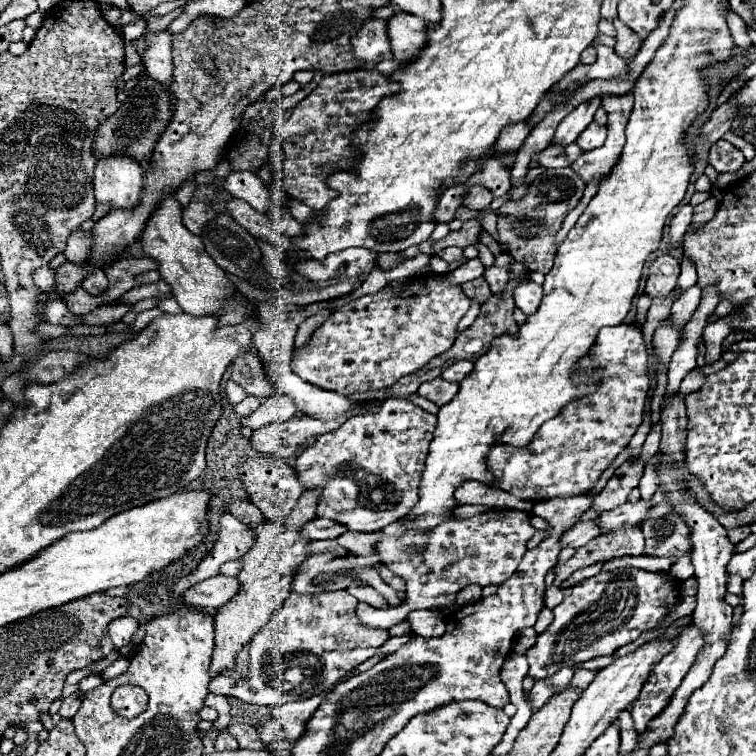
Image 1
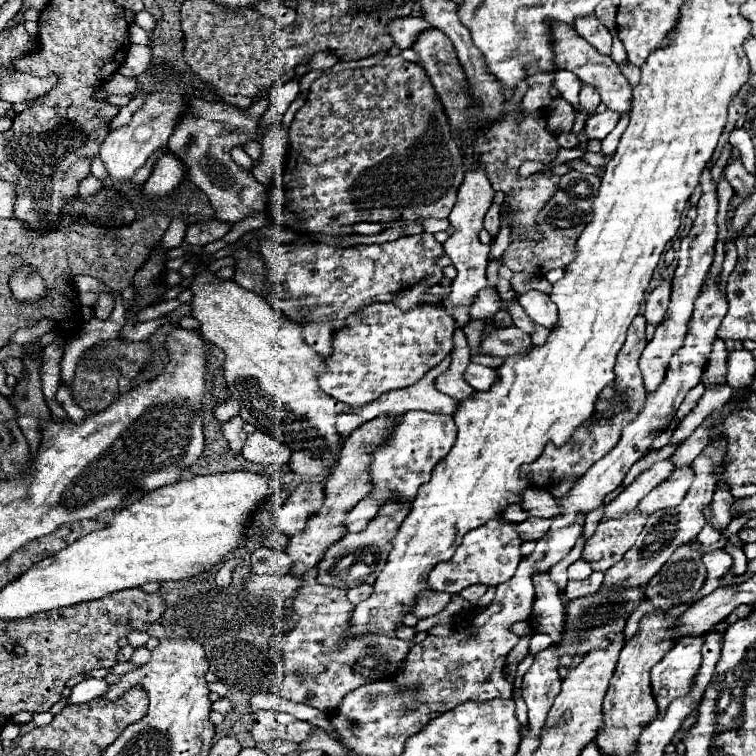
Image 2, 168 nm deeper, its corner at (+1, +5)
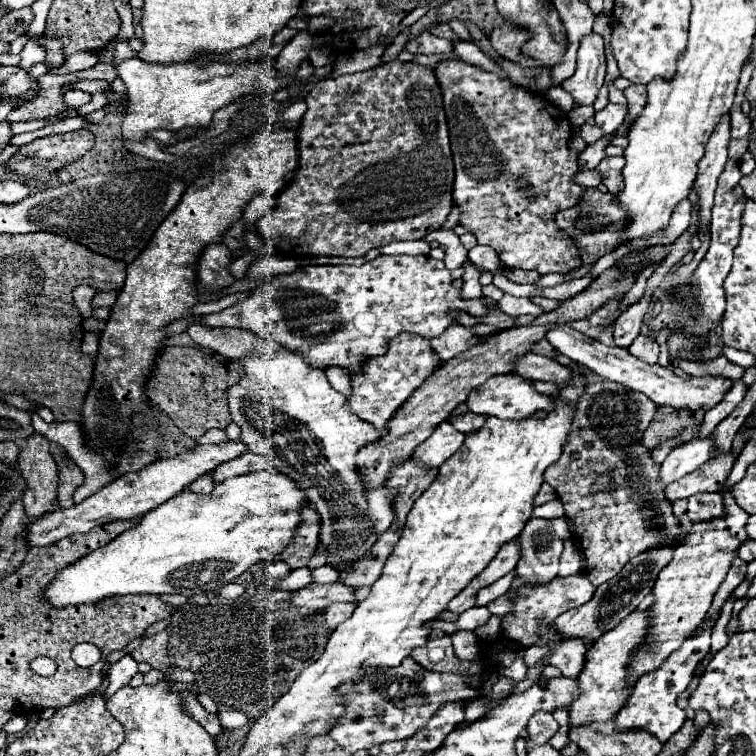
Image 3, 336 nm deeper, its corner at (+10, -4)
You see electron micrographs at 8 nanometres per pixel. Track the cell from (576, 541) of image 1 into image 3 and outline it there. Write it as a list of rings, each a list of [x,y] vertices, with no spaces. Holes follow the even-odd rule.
[[[708,435],[704,439],[694,439],[682,447],[676,447],[670,451],[666,461],[662,463],[660,477],[668,485],[668,483],[684,477],[686,473],[698,469],[706,461],[710,461],[716,449],[718,449],[718,445],[714,443],[712,435]]]

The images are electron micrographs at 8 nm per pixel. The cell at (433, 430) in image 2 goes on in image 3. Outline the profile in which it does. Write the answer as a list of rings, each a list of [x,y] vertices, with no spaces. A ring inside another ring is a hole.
[[[450,421],[440,423],[436,431],[416,447],[414,459],[428,467],[440,467],[448,457],[452,457],[464,443],[466,435],[456,431]]]

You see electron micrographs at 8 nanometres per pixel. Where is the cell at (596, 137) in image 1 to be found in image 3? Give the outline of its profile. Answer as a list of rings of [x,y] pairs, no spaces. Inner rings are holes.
[[[608,103],[602,111],[596,113],[596,123],[604,129],[604,133],[614,133],[622,123],[624,123],[624,117],[626,117],[628,109],[626,105],[614,105],[614,103]]]

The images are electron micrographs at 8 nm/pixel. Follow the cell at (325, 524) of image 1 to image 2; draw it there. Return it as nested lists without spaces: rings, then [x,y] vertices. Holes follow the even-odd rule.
[[[363,498],[357,506],[353,506],[345,516],[345,528],[349,532],[359,532],[361,528],[365,528],[369,524],[371,518],[377,516],[377,502],[373,502],[373,498]]]

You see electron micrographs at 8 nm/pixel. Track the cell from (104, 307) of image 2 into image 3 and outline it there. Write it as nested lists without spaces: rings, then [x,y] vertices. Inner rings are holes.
[[[86,333],[86,335],[84,335],[82,353],[84,353],[84,355],[96,355],[96,353],[98,353],[98,335],[96,335],[96,333]]]

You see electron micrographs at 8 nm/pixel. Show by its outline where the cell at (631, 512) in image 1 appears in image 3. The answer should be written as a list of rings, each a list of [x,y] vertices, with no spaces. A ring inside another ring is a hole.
[[[734,451],[718,453],[706,465],[700,465],[696,471],[670,483],[666,487],[668,499],[678,501],[678,499],[686,499],[686,497],[700,493],[700,491],[720,491],[722,485],[726,483],[732,467],[734,467],[736,457],[738,457],[738,453],[734,453]]]

